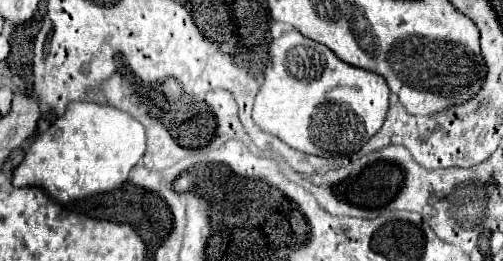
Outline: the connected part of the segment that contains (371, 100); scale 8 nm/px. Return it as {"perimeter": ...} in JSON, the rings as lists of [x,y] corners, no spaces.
{"perimeter":[[[297,30],[285,32],[279,40],[273,40],[269,54],[271,66],[265,70],[265,82],[253,106],[253,122],[263,132],[277,136],[303,154],[341,158],[357,152],[383,126],[389,108],[389,86],[383,76],[345,64],[327,46],[301,36]]]}

